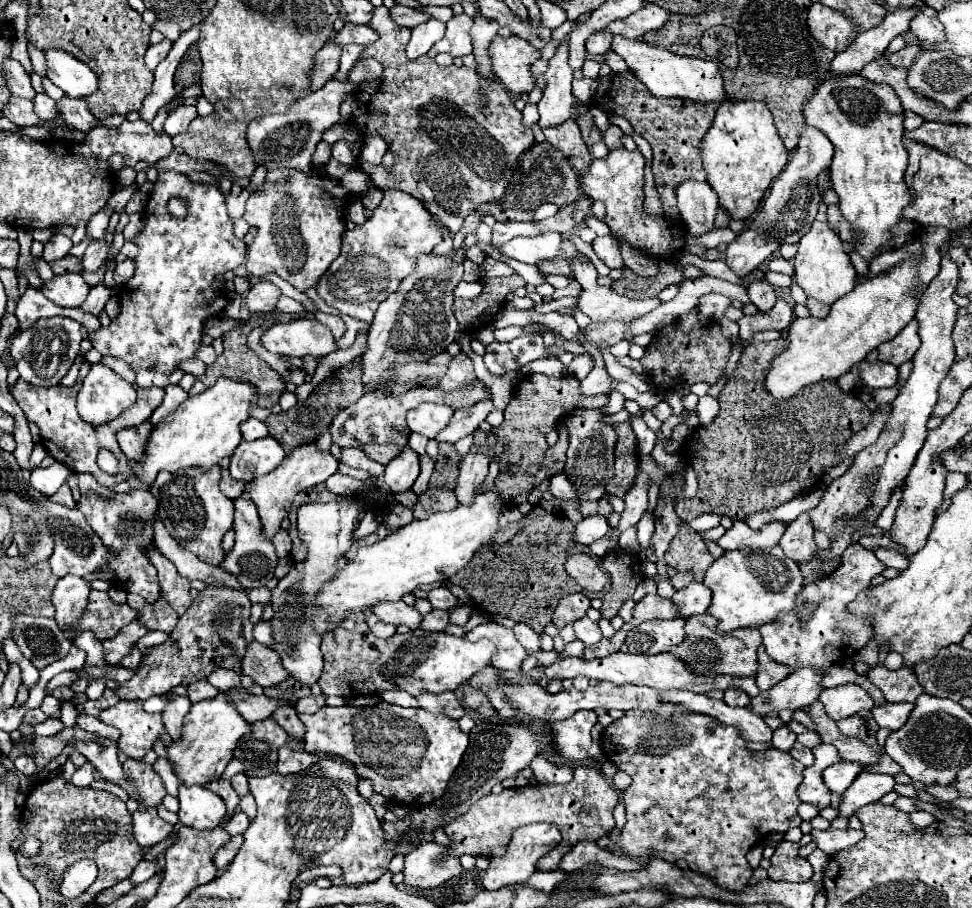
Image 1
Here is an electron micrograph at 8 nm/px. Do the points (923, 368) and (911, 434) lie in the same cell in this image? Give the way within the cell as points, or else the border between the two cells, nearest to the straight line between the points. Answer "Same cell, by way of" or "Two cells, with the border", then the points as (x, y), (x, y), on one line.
Same cell, by way of (916, 401)

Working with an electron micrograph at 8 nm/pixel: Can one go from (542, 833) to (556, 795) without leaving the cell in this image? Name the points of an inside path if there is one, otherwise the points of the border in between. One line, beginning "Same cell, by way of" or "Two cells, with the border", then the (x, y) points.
Two cells, with the border (491, 859), (503, 856), (506, 853), (514, 830), (520, 826), (533, 823), (556, 825), (562, 835), (561, 844), (557, 845), (537, 863), (537, 871)

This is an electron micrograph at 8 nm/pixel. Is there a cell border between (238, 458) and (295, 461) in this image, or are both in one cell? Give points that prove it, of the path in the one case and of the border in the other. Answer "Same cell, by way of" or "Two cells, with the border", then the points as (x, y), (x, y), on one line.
Two cells, with the border (251, 483), (251, 481), (254, 478), (265, 476), (266, 474), (272, 472), (274, 468), (277, 468), (284, 461), (284, 458), (286, 458), (287, 453)

